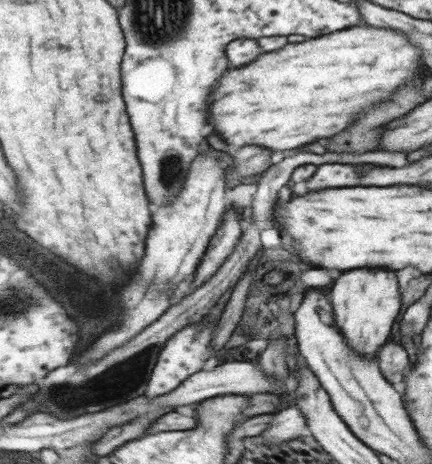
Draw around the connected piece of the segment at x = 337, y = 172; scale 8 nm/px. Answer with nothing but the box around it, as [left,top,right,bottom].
[307,163,363,189]

